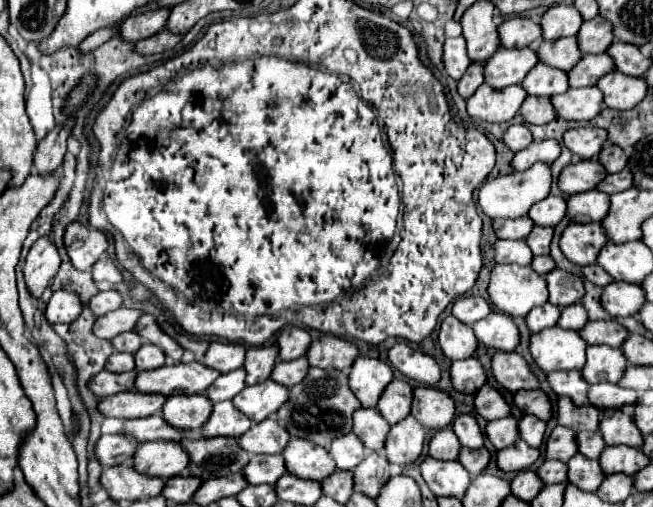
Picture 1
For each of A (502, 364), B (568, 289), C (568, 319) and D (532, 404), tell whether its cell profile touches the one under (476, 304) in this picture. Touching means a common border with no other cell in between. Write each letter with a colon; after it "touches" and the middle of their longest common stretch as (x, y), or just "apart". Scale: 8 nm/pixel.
A: apart
B: apart
C: apart
D: apart

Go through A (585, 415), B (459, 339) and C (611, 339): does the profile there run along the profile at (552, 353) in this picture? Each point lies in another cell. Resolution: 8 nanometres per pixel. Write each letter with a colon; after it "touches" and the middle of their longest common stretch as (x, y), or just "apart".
A: apart
B: apart
C: touches (582, 338)

